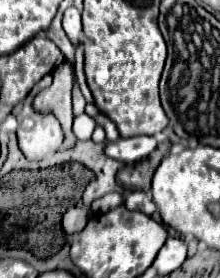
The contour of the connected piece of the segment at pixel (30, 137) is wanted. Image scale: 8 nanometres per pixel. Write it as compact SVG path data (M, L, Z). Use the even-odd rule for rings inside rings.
M47 74L25 98L23 108L17 114L19 128L17 128L17 138L19 138L19 148L25 154L27 160L43 160L49 154L55 154L61 150L65 134L61 130L61 124L55 114L43 114L33 108L33 98L39 90L51 86L51 74Z

